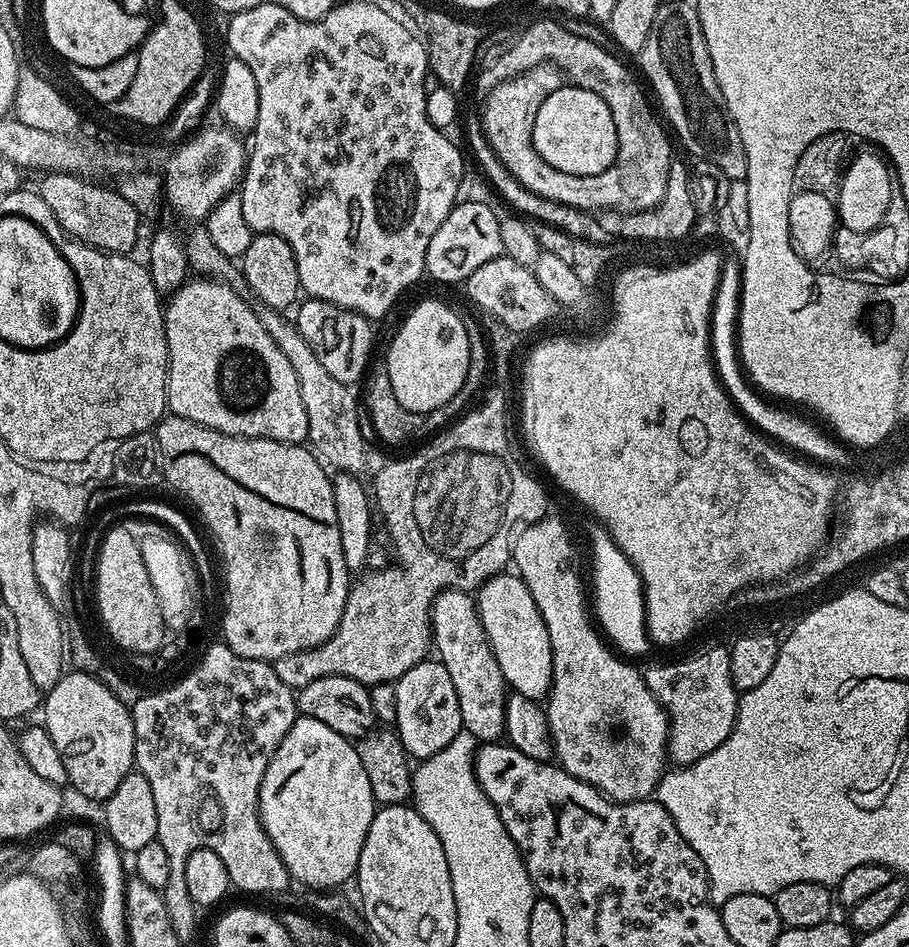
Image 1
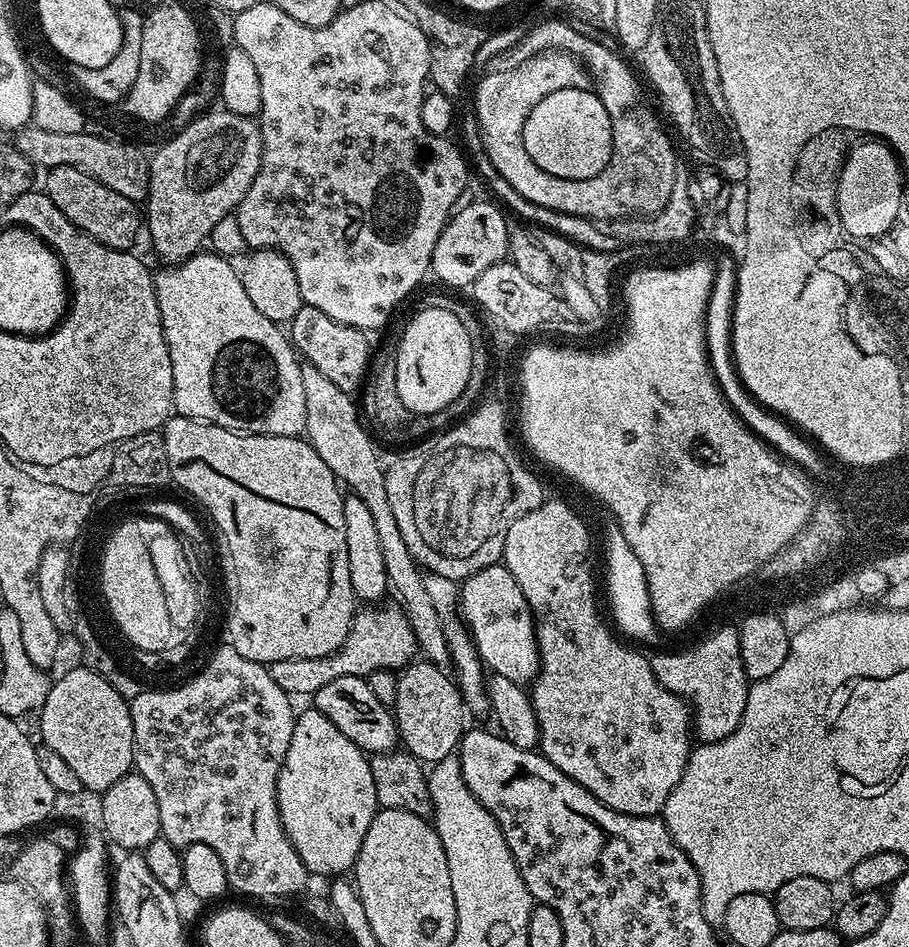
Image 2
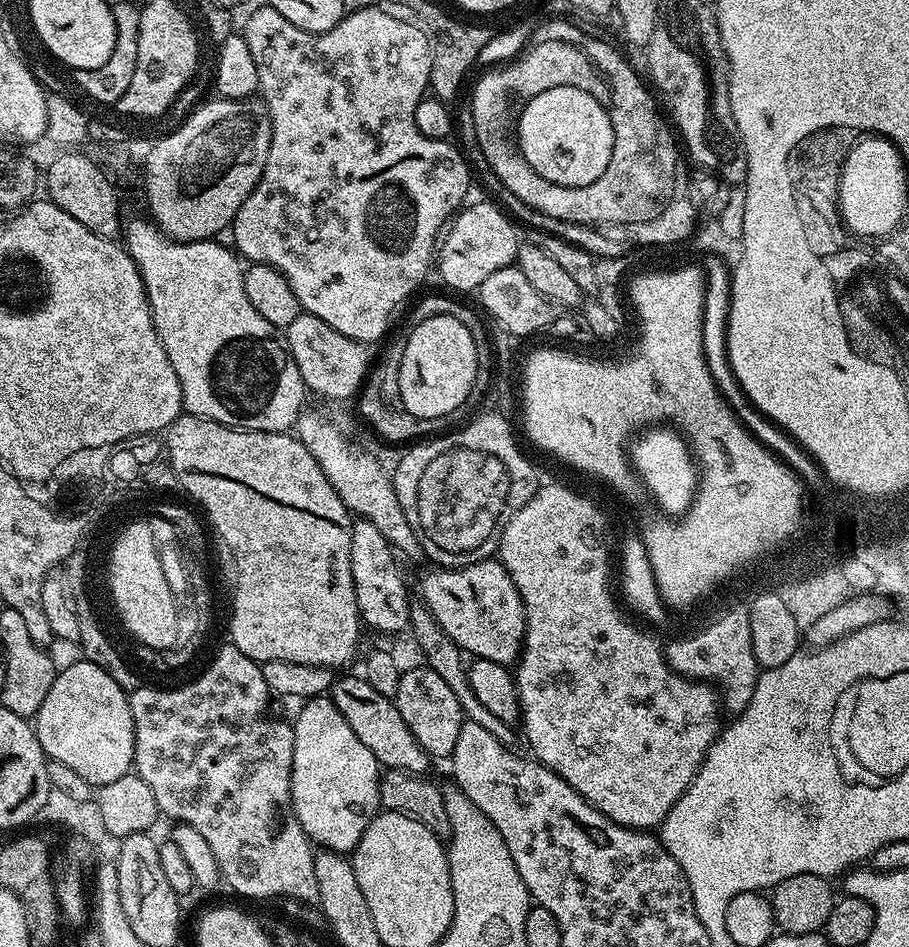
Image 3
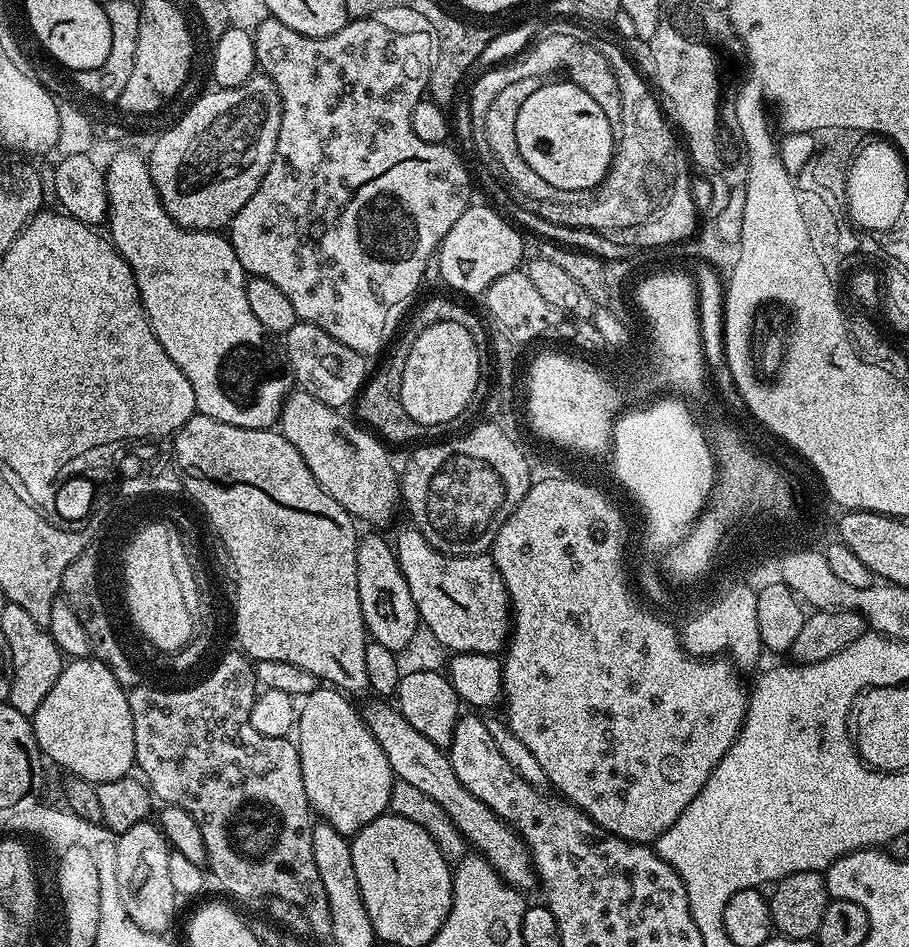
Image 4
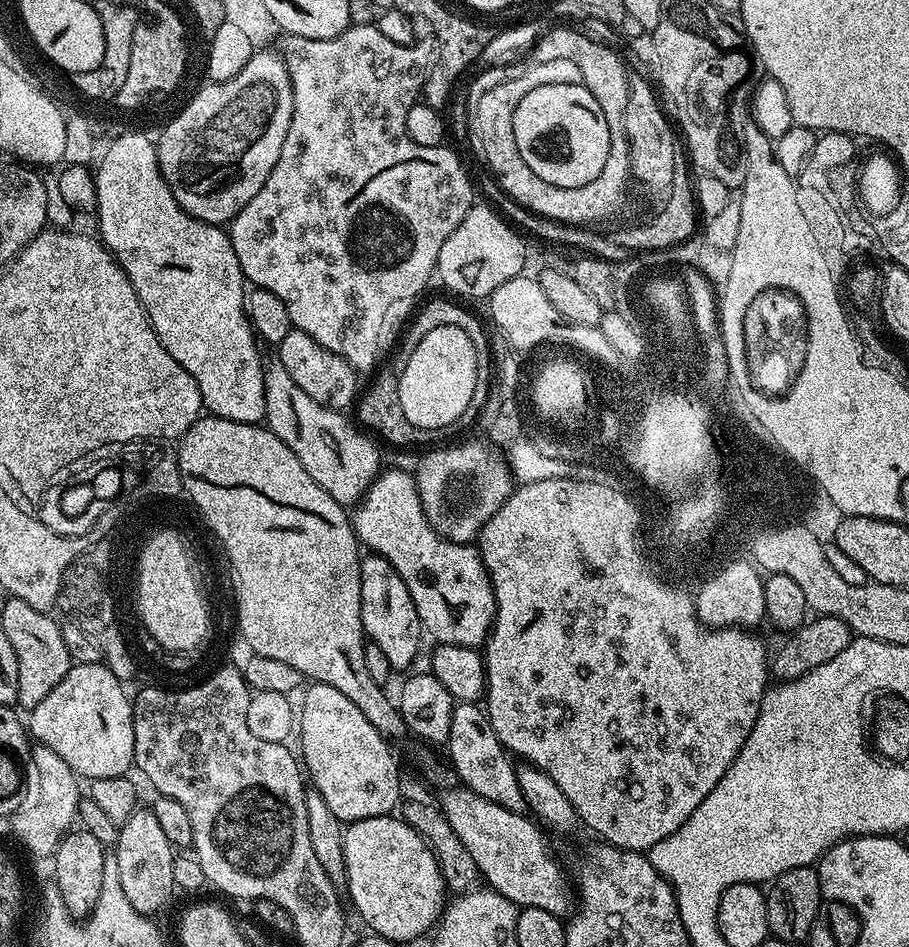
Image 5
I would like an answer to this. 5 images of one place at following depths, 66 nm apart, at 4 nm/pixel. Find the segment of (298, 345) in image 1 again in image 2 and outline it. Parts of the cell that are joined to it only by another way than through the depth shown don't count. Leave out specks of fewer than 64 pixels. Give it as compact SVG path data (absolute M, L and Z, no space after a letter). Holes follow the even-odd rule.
M303 363L302 390L306 399L306 426L305 437L312 448L322 458L326 466L345 487L362 498L362 502L369 507L373 515L374 526L377 527L378 538L381 539L383 562L389 587L398 596L397 603L404 611L404 616L410 622L411 629L419 651L425 659L436 664L439 668L447 669L451 665L449 648L444 636L443 624L439 620L436 608L432 605L428 591L424 589L424 576L419 565L413 559L409 548L398 530L397 519L386 496L385 471L378 462L378 456L372 442L373 437L369 429L362 423L362 418L354 399L349 393L336 386L326 374L321 374L313 364ZM361 420L361 424L360 424ZM372 439L372 440L371 440Z

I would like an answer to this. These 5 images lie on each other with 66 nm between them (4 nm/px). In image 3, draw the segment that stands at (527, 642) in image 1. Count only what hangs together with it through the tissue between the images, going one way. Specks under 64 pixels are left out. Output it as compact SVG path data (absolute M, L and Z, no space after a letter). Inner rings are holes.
M489 558L455 570L432 570L420 580L420 592L424 595L422 604L428 608L438 626L448 635L453 643L464 654L469 654L477 660L489 660L499 664L515 665L520 649L524 647L524 603L506 570L499 559Z

